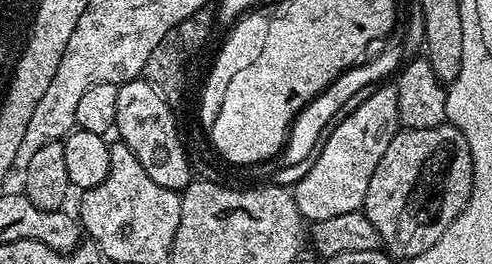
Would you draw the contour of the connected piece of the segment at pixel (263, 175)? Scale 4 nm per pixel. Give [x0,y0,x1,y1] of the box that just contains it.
[184,67,370,190]

